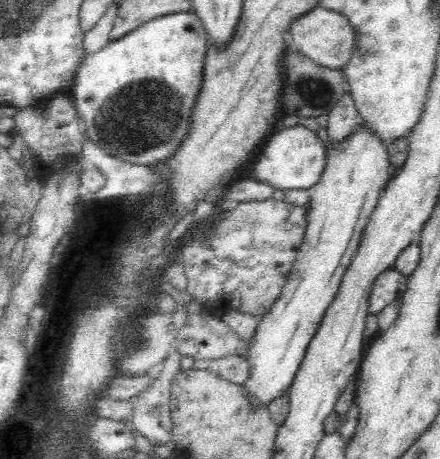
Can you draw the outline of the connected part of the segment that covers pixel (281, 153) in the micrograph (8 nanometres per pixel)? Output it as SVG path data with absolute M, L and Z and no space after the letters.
M298 124L295 127L275 130L265 141L259 159L251 167L251 178L259 179L276 190L309 190L321 179L326 161L327 142L319 138L316 131Z

